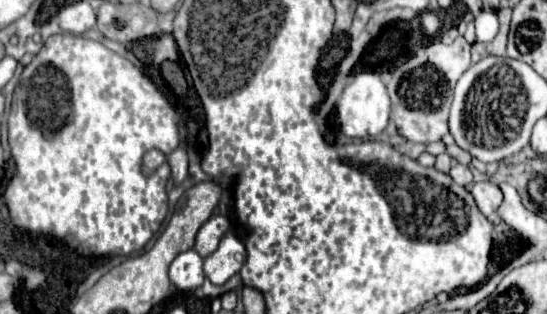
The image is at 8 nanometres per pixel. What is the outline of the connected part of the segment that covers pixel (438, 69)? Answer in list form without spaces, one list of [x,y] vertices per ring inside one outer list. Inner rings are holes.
[[[463,36],[457,38],[457,48],[453,44],[445,46],[443,42],[435,40],[429,46],[425,46],[419,54],[391,70],[391,84],[389,84],[389,96],[391,96],[391,120],[397,126],[397,132],[411,140],[411,142],[437,142],[441,140],[449,130],[447,130],[447,116],[449,116],[449,106],[453,98],[453,88],[455,82],[465,74],[465,70],[471,66],[471,56],[469,56],[469,44],[465,42]],[[425,52],[425,56],[421,56]],[[457,62],[457,68],[453,70],[453,64]],[[449,72],[449,74],[443,74]]]

